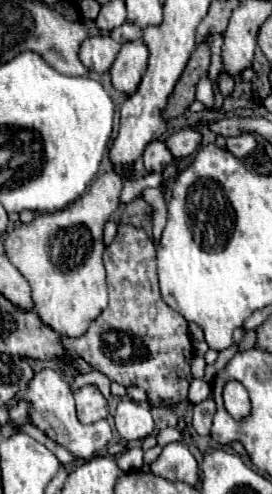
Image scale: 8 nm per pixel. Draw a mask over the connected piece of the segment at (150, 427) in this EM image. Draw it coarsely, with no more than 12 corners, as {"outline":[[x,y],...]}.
{"outline":[[120,401],[114,421],[126,441],[154,431],[150,409]]}

